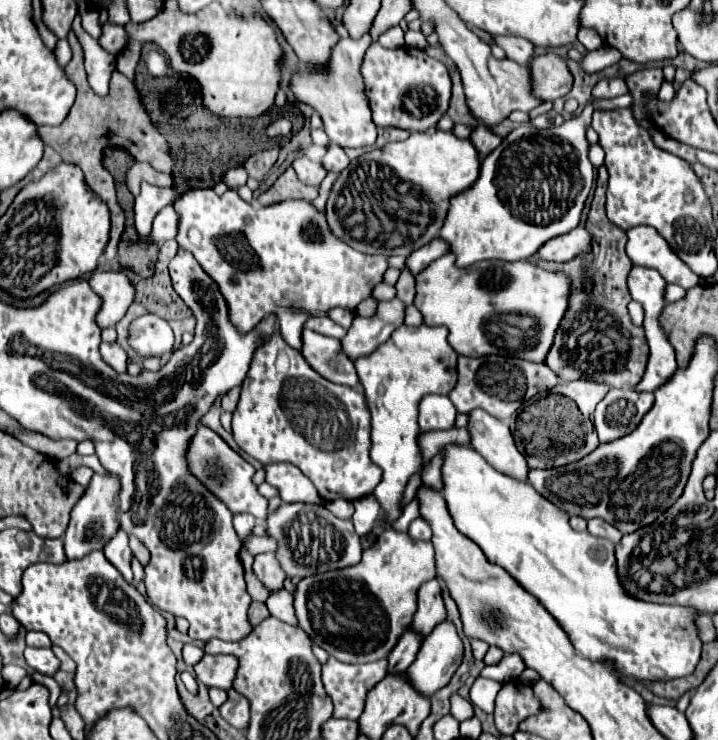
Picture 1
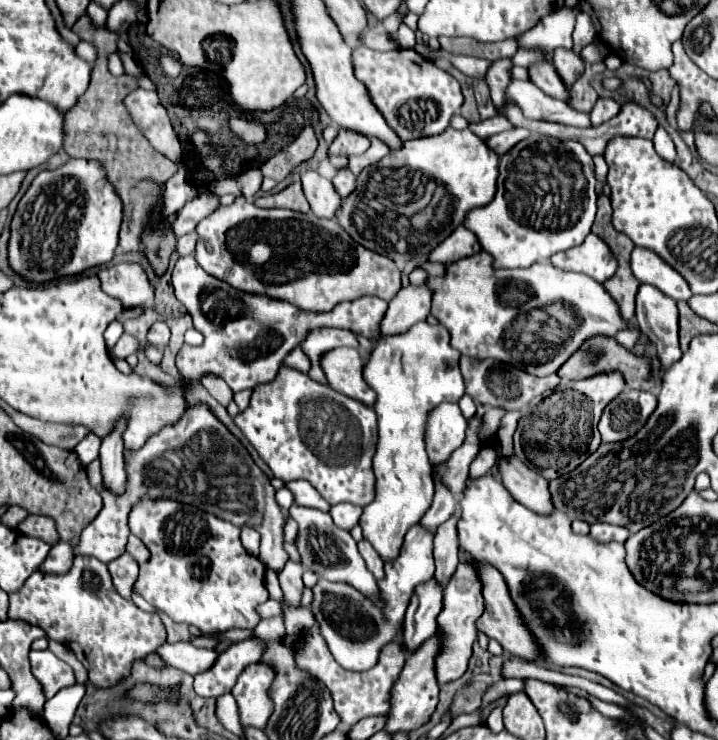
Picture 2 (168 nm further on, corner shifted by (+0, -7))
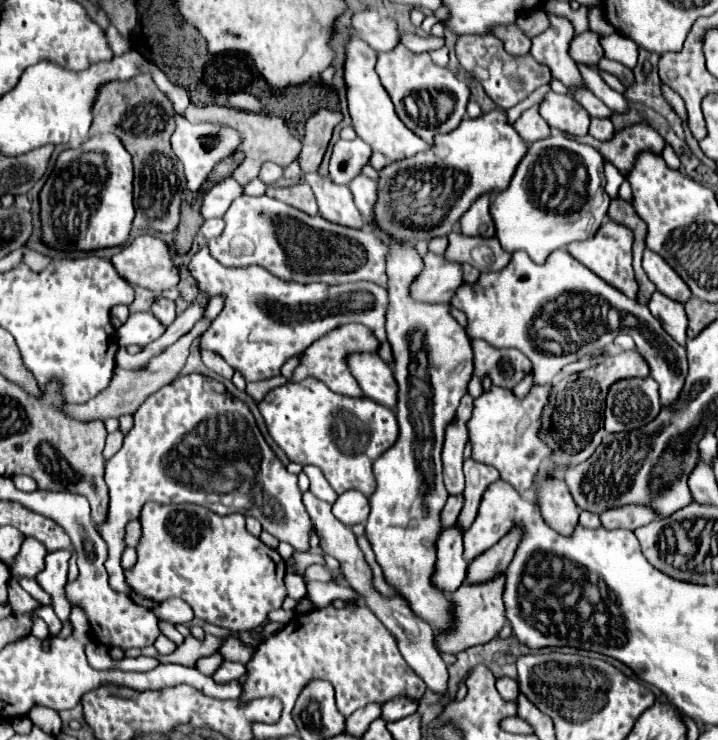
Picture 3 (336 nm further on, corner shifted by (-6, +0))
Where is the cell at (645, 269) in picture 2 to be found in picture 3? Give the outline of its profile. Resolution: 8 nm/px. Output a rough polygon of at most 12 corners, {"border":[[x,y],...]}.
{"border":[[652,250],[642,268],[654,286],[672,300],[690,298],[688,284]]}

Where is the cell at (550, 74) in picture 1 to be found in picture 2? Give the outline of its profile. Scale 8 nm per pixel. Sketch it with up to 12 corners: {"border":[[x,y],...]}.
{"border":[[570,49],[552,53],[566,87],[584,73],[584,61]]}

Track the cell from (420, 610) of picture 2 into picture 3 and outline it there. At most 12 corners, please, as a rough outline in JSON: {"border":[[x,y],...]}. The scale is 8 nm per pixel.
{"border":[[458,524],[438,538],[432,586],[452,594],[464,582]]}

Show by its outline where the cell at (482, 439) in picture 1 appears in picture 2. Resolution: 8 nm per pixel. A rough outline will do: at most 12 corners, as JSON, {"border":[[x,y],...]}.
{"border":[[516,457],[500,479],[518,503],[538,515],[554,511],[548,481]]}

